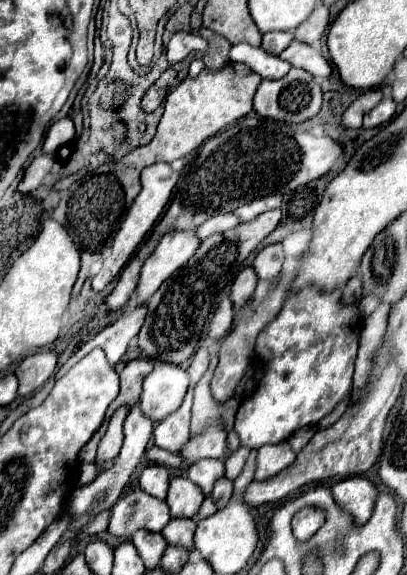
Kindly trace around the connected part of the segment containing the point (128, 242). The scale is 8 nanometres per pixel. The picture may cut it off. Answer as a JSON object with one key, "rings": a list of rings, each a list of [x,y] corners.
{"rings":[[[165,162],[147,166],[147,168],[141,172],[141,186],[143,186],[143,188],[141,188],[139,196],[135,198],[135,202],[133,202],[133,206],[131,206],[131,210],[129,210],[125,222],[121,224],[121,230],[117,232],[117,236],[115,236],[115,240],[113,240],[113,246],[111,246],[111,250],[109,250],[109,256],[105,258],[103,270],[93,278],[93,290],[95,290],[95,292],[101,292],[101,290],[121,272],[121,268],[127,264],[127,260],[133,256],[133,252],[135,252],[137,246],[143,242],[143,238],[147,236],[147,232],[153,228],[155,220],[157,220],[159,214],[163,212],[165,204],[169,202],[171,192],[173,192],[173,188],[175,188],[177,180],[179,180],[179,172],[171,170],[171,166],[165,164]]]}

